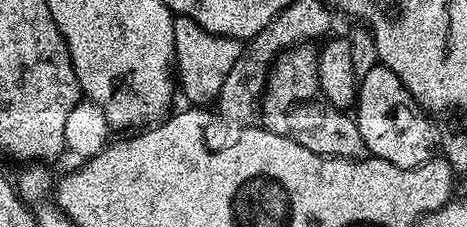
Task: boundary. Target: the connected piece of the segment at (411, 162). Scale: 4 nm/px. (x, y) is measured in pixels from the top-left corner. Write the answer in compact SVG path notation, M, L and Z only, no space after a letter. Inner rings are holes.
M377 65L370 68L370 72L366 72L366 76L359 79L358 82L358 101L354 106L354 117L356 127L362 132L362 140L366 140L369 155L386 160L390 164L398 164L398 168L414 168L421 166L430 161L434 156L435 148L438 146L438 138L436 142L436 134L432 131L432 122L429 115L423 108L416 103L410 96L410 92L402 84L402 80L398 80L398 76L394 76L394 72L390 72L390 68Z

